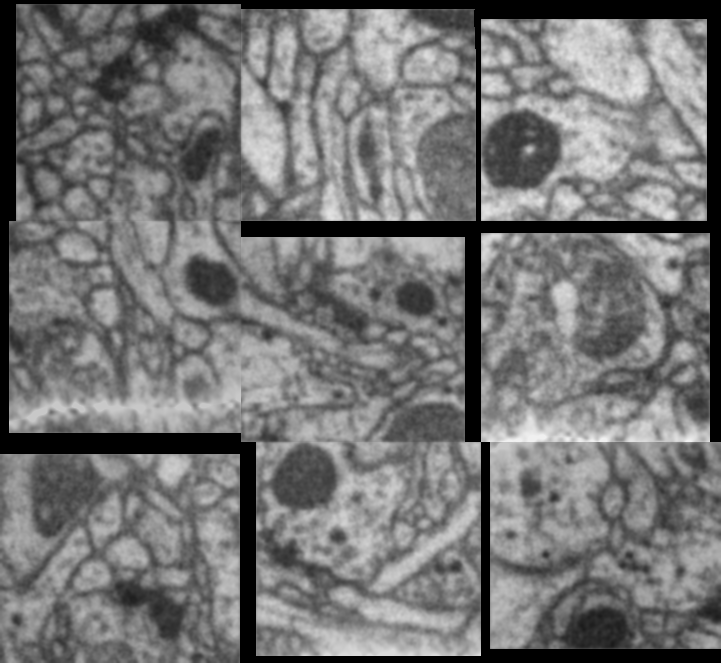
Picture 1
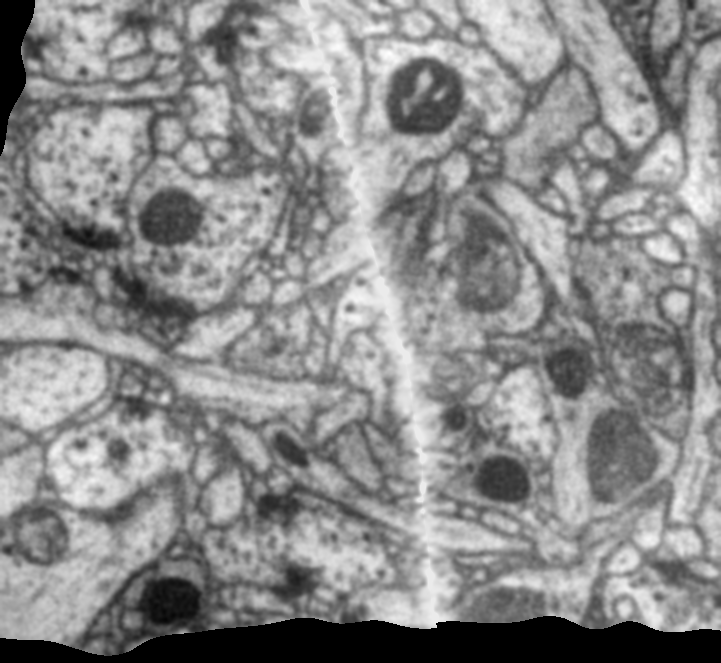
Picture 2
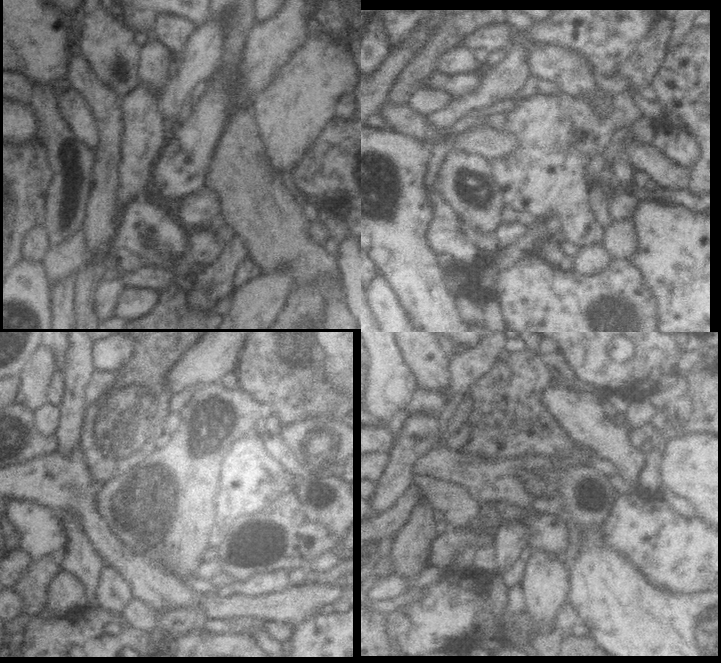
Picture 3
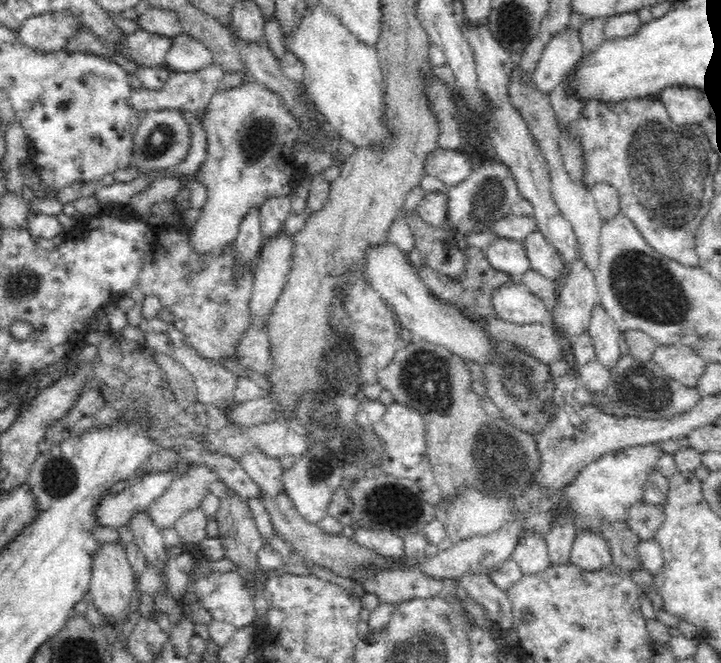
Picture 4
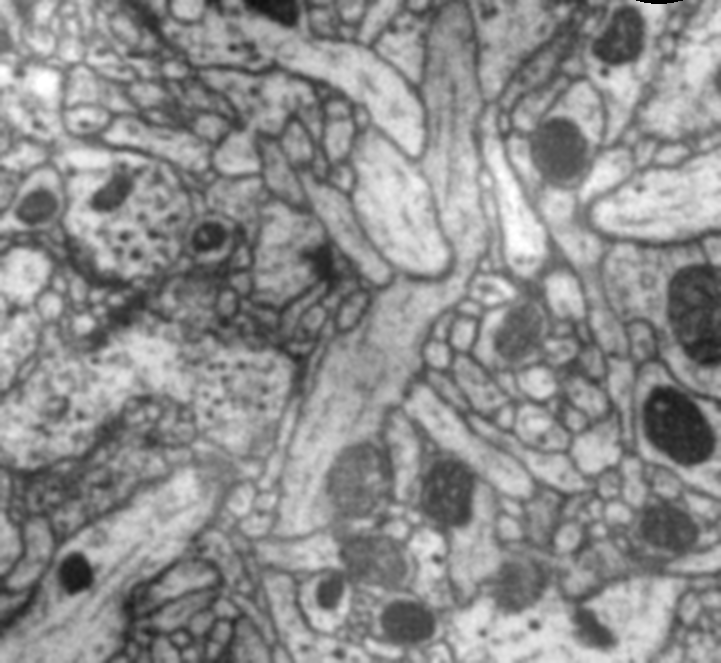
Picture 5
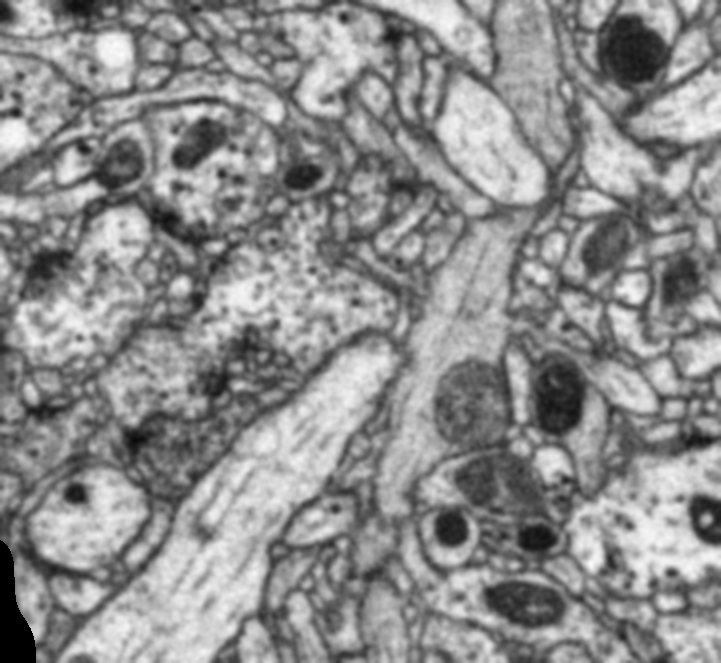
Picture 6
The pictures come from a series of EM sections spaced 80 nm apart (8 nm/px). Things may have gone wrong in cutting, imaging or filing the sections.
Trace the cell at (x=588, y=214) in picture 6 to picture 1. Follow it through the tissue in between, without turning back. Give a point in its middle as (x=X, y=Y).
(x=697, y=175)

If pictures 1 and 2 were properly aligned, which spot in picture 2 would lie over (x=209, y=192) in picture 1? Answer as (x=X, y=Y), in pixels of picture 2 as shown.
(x=320, y=156)

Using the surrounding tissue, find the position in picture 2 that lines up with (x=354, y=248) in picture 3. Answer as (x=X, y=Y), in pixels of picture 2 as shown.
(x=448, y=173)

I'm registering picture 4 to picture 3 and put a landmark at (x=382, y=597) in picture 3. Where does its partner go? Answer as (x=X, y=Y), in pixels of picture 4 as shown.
(x=272, y=566)

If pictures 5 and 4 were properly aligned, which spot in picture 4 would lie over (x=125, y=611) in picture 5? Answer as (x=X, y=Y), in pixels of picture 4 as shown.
(x=112, y=514)

